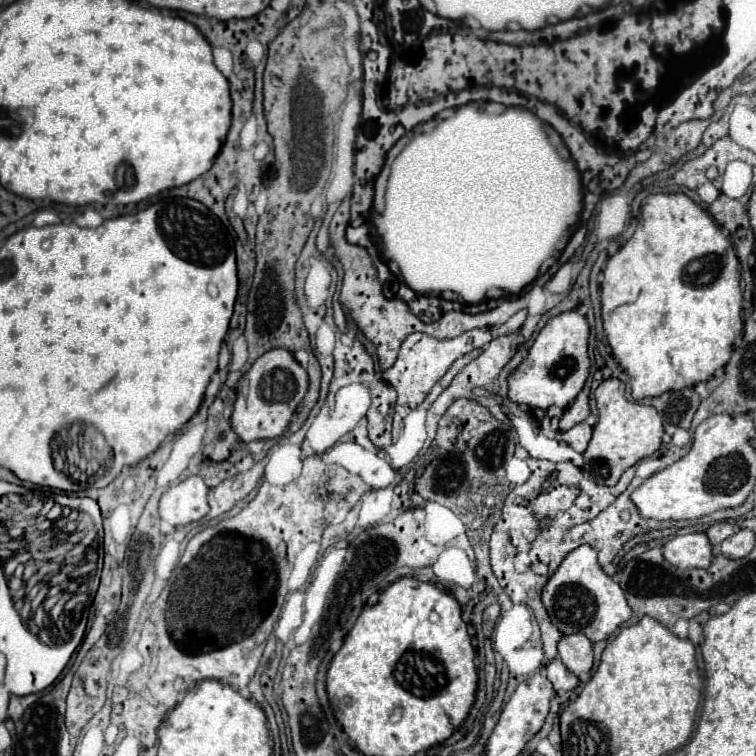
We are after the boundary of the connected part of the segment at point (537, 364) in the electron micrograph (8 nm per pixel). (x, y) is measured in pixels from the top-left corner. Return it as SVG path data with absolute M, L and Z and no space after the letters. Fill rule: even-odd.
M577 311L561 313L547 321L539 337L529 349L529 355L509 377L509 399L531 409L549 409L553 405L565 409L583 389L589 377L589 325Z

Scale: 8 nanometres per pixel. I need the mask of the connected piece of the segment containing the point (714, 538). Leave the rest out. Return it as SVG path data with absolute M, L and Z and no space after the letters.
M719 521L719 523L715 523L715 525L711 525L707 529L707 537L709 537L711 543L721 543L727 537L731 537L733 533L735 533L735 527L731 523L727 523L727 521Z

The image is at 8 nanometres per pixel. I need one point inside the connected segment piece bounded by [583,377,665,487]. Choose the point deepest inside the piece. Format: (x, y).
(626, 432)

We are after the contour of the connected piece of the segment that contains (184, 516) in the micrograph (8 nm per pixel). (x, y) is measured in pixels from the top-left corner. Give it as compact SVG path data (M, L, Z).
M193 475L173 487L169 487L159 503L159 515L169 525L187 525L203 519L209 513L207 503L209 487L203 477Z

